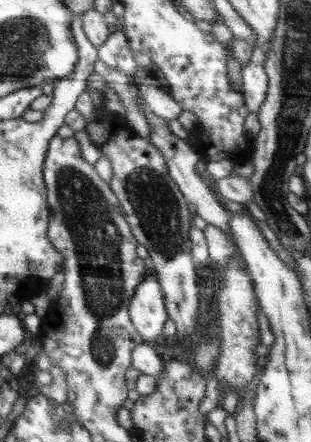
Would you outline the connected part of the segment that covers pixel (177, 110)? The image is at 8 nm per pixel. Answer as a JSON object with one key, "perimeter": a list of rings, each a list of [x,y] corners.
{"perimeter":[[[144,77],[137,87],[144,99],[144,103],[148,105],[148,109],[165,120],[177,119],[182,113],[181,103],[176,102],[174,98],[164,89],[160,89],[160,83],[156,79]]]}

